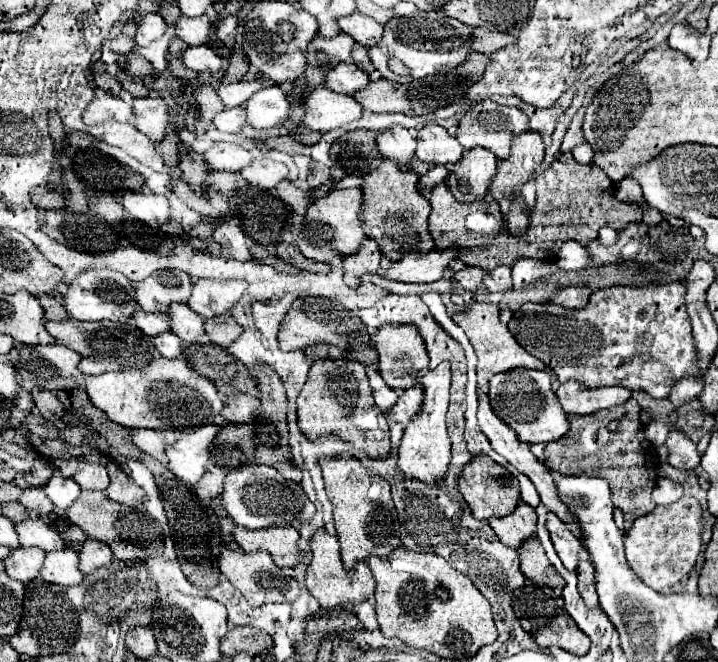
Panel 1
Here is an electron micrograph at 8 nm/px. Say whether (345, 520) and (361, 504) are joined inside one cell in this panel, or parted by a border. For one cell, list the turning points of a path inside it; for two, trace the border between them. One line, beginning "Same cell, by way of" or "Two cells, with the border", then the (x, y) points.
Same cell, by way of (357, 516)

